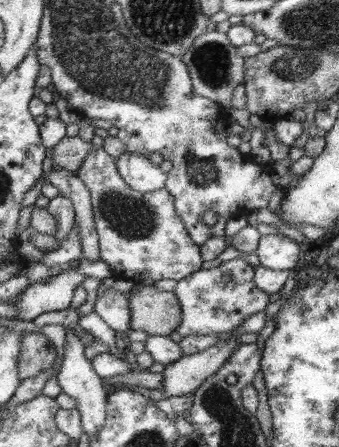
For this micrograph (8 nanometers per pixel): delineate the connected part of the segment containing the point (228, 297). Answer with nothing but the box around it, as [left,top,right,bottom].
[172,258,269,338]

